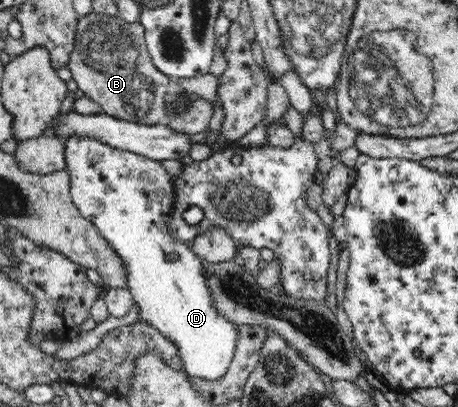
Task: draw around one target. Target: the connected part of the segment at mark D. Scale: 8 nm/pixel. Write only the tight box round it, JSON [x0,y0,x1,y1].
[64,135,240,381]

